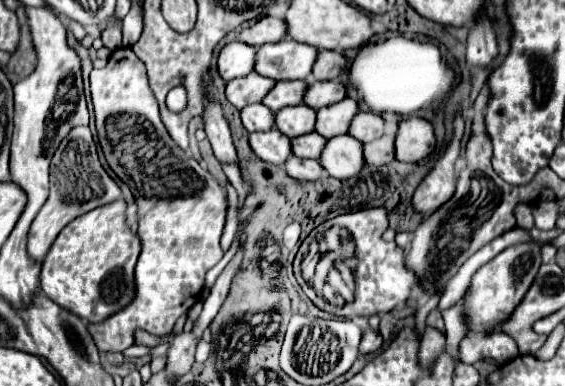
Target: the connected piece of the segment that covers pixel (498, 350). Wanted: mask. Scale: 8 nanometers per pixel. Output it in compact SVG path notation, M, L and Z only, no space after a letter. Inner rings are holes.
M473 330L459 342L459 358L465 364L475 364L481 358L493 358L499 364L505 364L517 354L515 340L503 332Z

